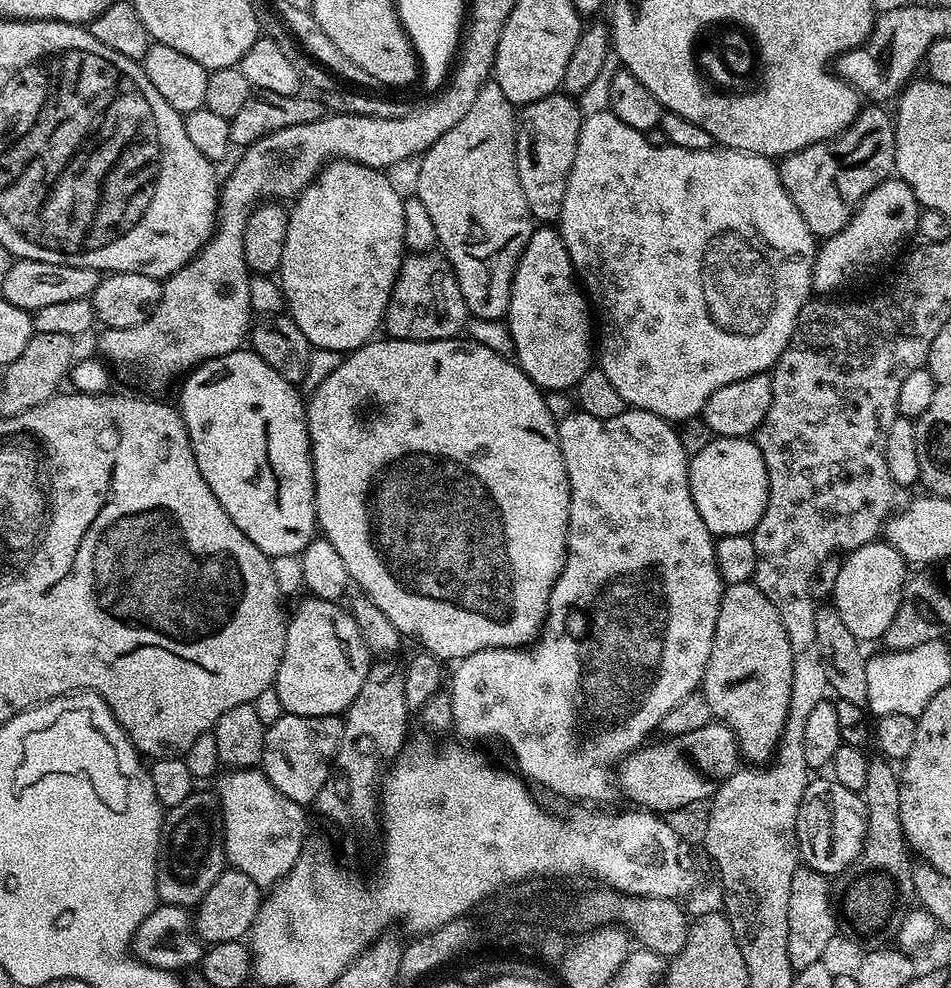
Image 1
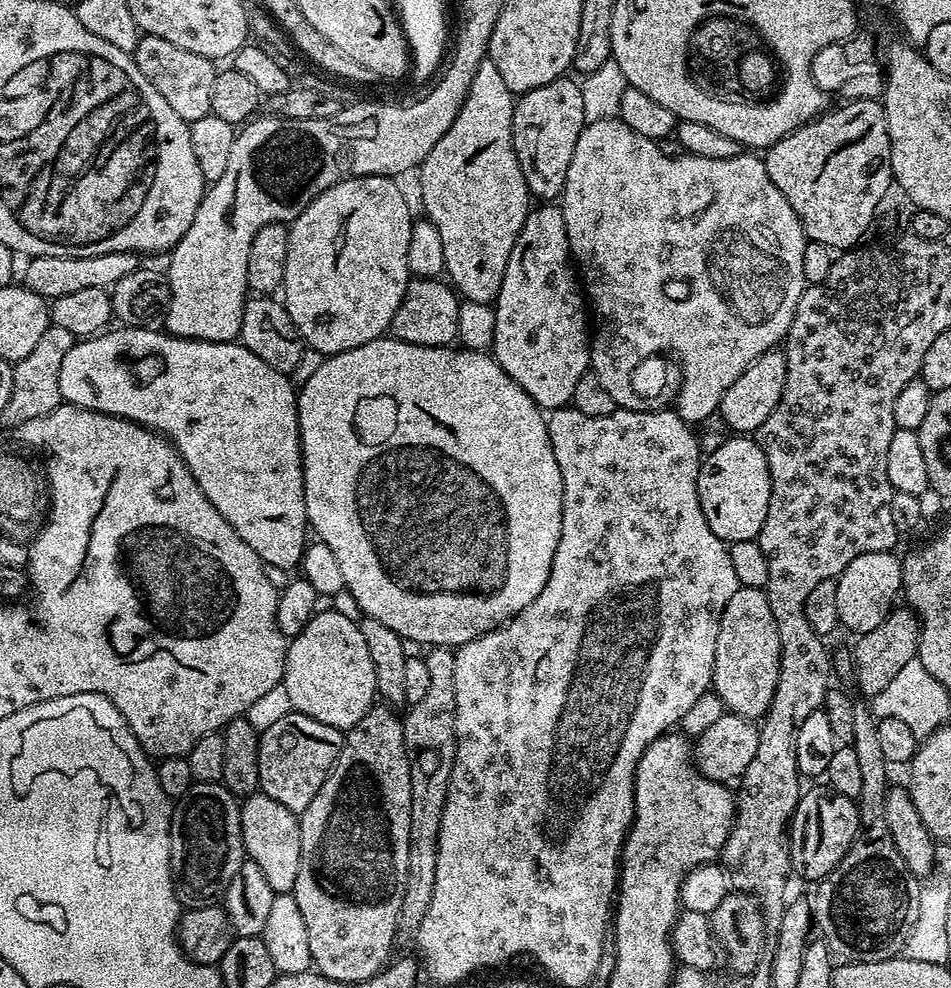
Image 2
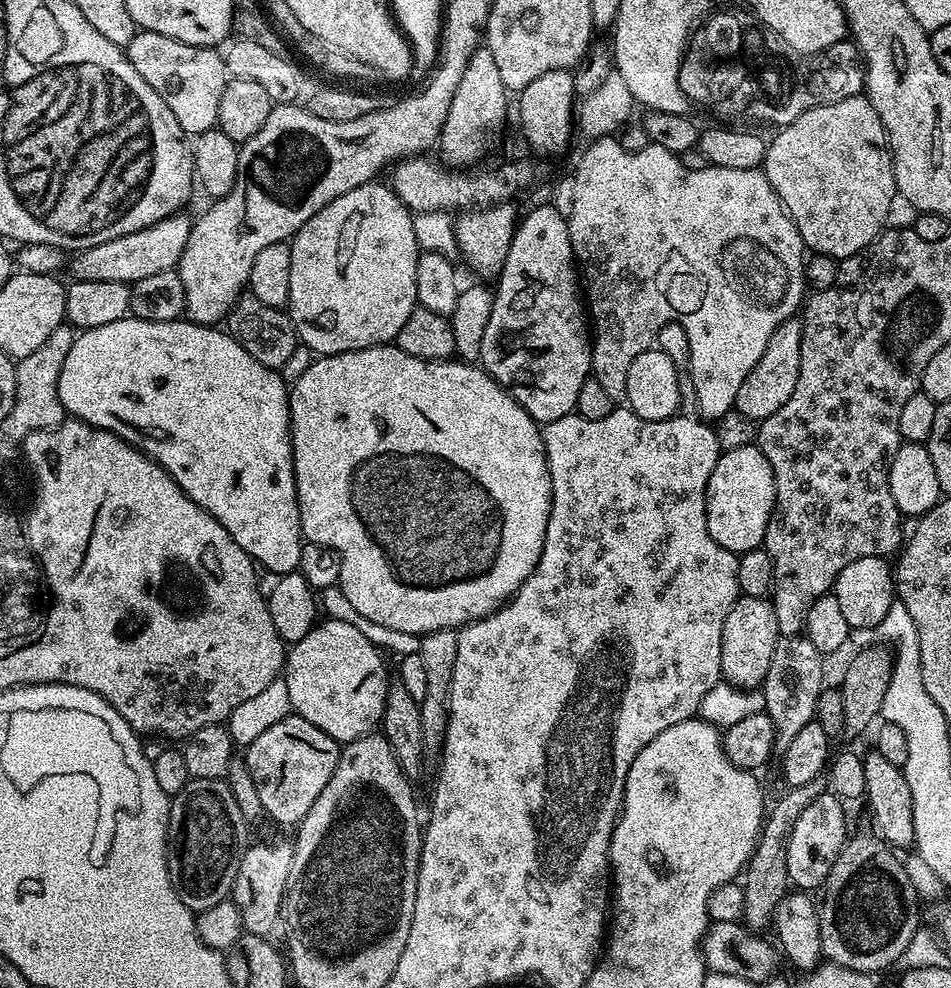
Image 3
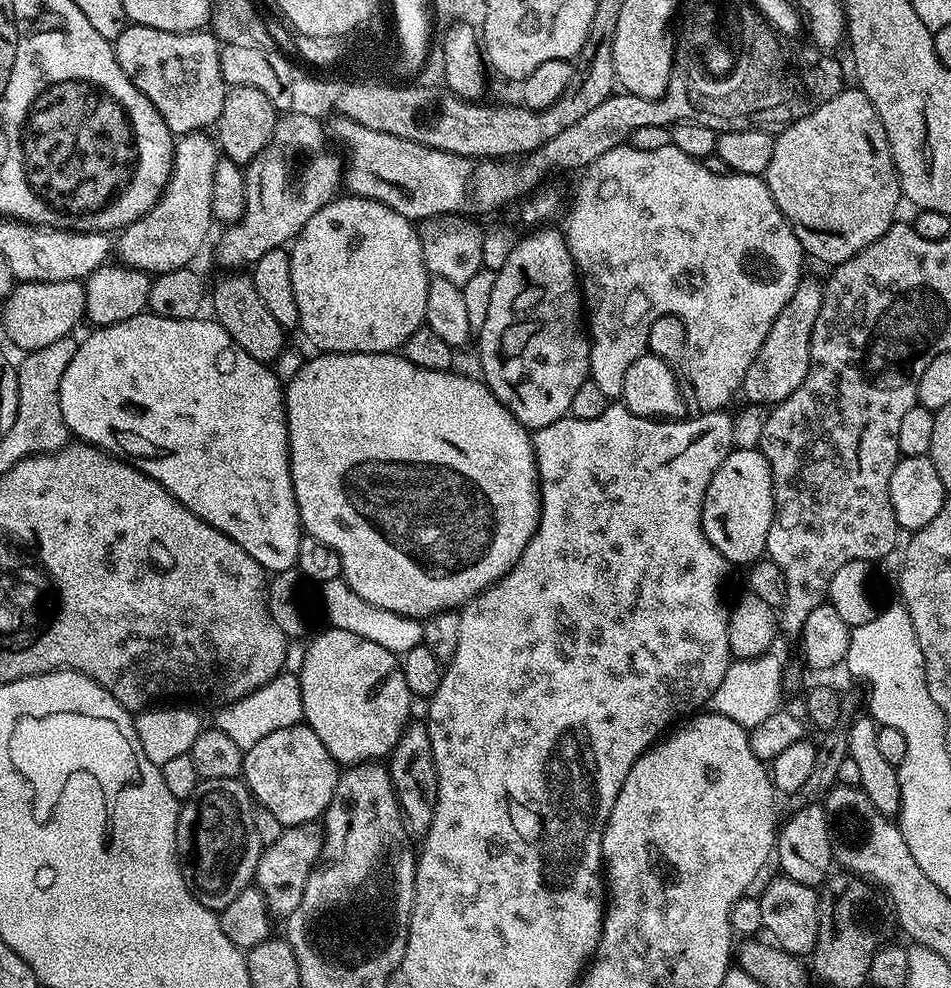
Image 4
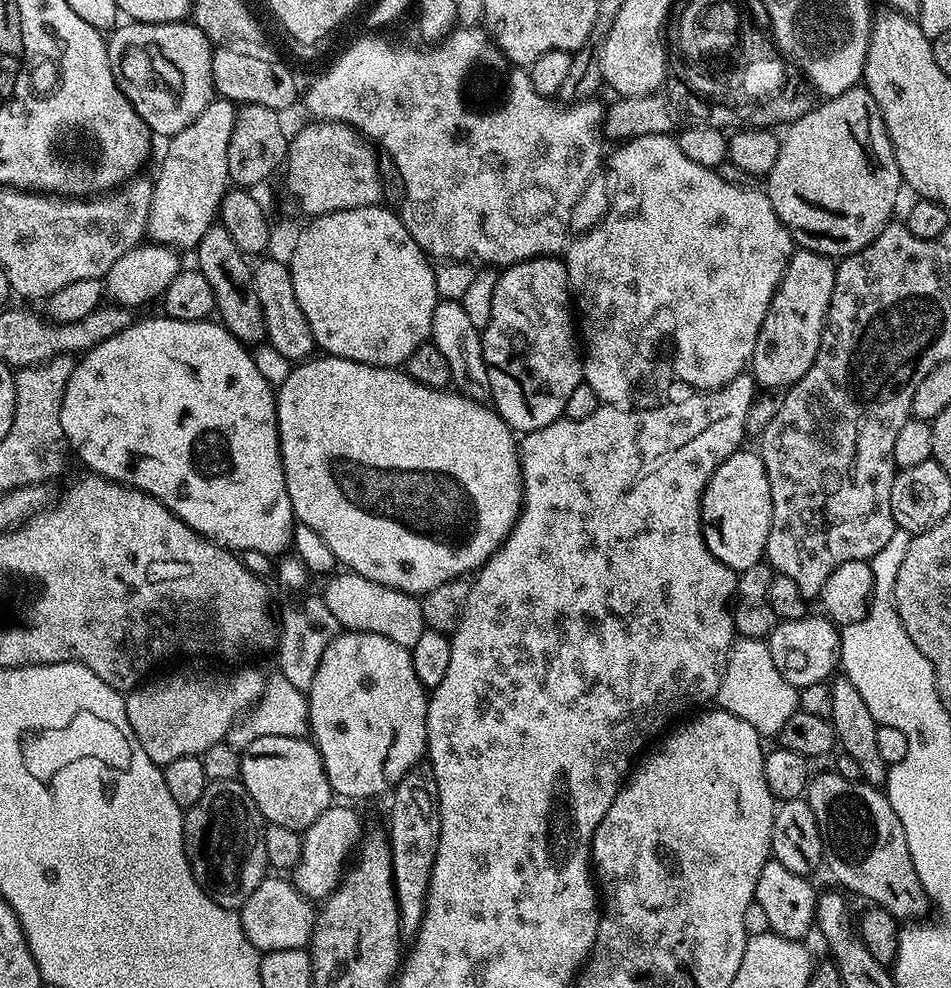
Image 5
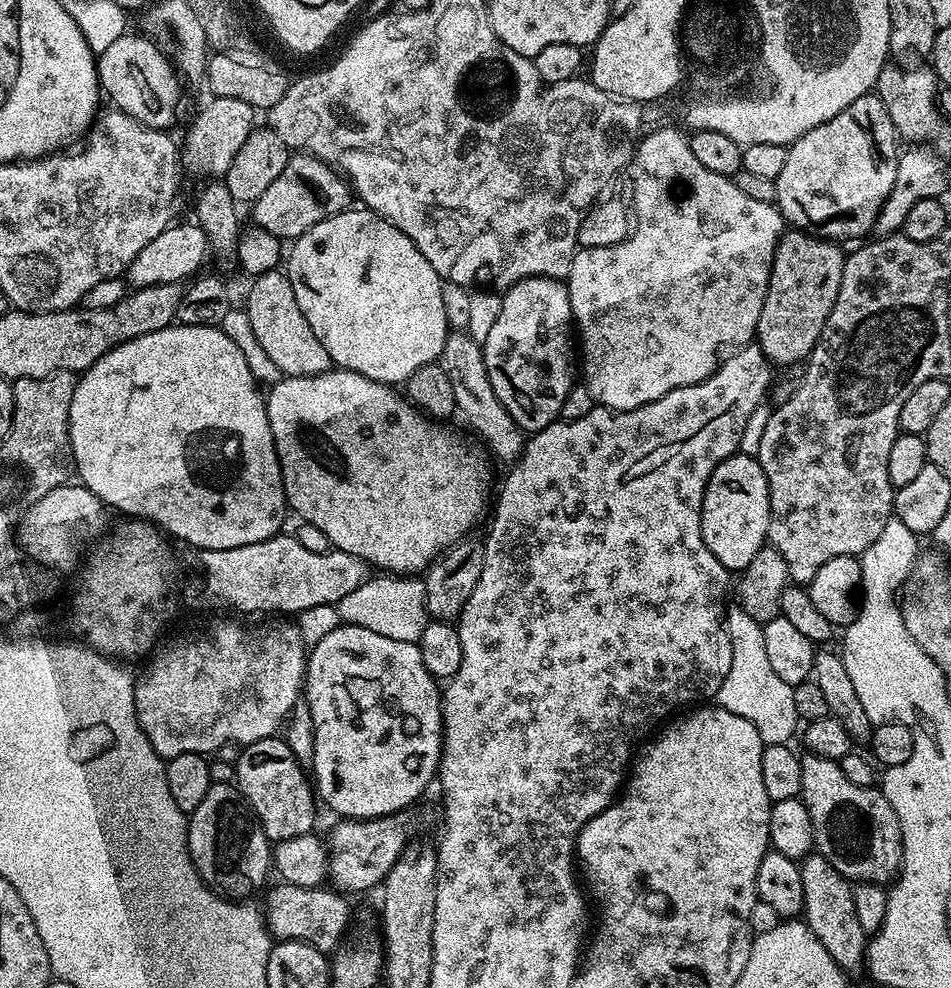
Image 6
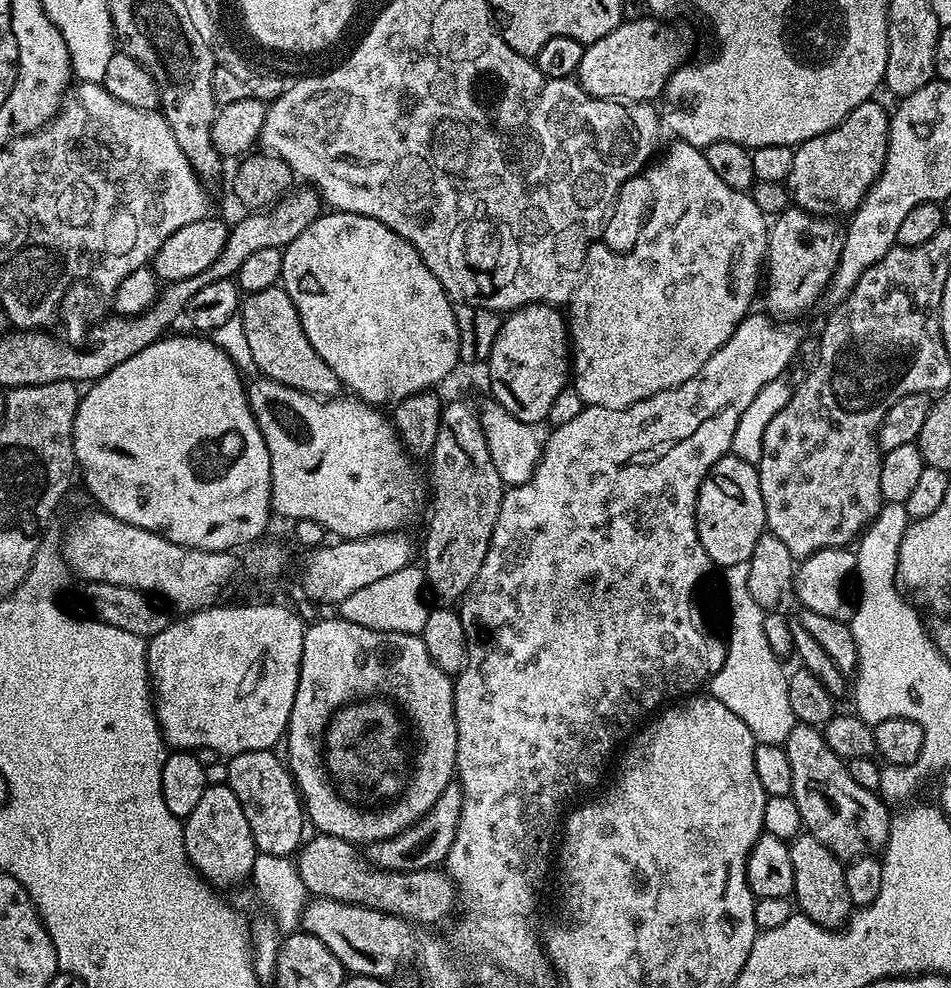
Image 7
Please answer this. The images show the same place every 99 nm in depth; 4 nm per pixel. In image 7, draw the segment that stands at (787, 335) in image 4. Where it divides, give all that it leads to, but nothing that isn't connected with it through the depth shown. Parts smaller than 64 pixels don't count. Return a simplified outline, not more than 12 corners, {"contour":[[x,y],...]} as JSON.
{"contour":[[789,206],[771,221],[767,311],[827,293],[845,225]]}

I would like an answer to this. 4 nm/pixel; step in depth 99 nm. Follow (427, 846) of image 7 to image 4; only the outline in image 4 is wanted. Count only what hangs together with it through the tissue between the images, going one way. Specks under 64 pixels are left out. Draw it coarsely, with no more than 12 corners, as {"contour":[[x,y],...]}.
{"contour":[[317,821],[260,853],[255,887],[277,917],[302,902],[324,849]]}

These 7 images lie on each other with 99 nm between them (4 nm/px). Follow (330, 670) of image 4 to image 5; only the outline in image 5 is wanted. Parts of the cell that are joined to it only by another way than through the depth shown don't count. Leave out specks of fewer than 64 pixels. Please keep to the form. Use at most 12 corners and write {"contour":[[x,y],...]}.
{"contour":[[341,631],[306,693],[333,793],[391,793],[425,759],[412,653]]}

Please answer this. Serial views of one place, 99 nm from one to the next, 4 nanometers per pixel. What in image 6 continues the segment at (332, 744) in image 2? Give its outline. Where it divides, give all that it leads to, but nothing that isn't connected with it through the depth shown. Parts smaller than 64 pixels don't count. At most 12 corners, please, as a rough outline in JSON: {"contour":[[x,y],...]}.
{"contour":[[284,738],[243,745],[238,791],[269,841],[313,831],[314,788]]}

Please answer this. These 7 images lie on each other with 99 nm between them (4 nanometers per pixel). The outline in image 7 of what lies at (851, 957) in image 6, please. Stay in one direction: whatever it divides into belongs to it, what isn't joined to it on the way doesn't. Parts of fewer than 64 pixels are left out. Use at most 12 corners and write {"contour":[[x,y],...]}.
{"contour":[[795,836],[794,904],[840,930],[854,911],[845,861],[818,838]]}

